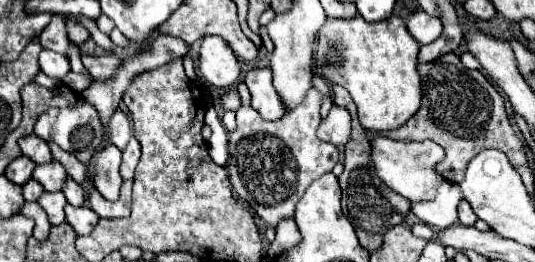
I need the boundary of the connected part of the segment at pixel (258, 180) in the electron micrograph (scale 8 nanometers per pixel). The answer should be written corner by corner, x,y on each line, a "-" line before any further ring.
311,89
307,99
295,111
279,121
263,121
253,107
239,107
237,129
229,133
229,161
225,165
235,193
263,219
265,225
277,227
279,221
295,215
295,203
307,187
329,173
339,161
339,151
331,143
323,143
315,131
321,123
321,95

